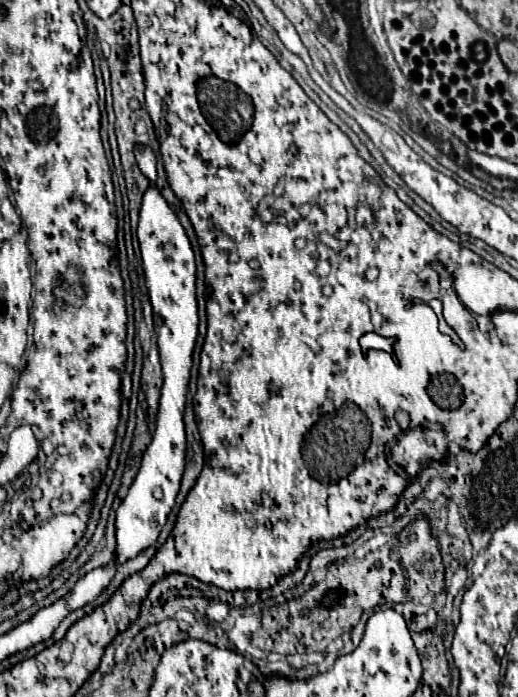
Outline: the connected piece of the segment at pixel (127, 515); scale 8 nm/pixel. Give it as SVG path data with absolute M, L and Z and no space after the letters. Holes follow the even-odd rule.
M137 145L135 157L141 173L149 179L149 189L143 195L141 211L139 211L139 227L137 237L143 255L143 267L147 275L147 289L153 305L155 315L155 331L157 331L157 345L159 357L163 367L163 389L159 399L159 413L157 413L157 427L155 435L143 453L141 469L129 487L127 497L121 501L117 509L117 545L131 545L131 559L137 557L141 551L151 547L161 527L167 521L171 507L175 505L175 497L179 491L183 467L185 467L185 395L189 385L189 371L191 371L191 353L198 337L198 304L196 300L196 264L189 237L179 223L177 215L171 211L163 195L159 193L155 179L155 155L149 147ZM155 489L163 491L163 499L155 499Z

